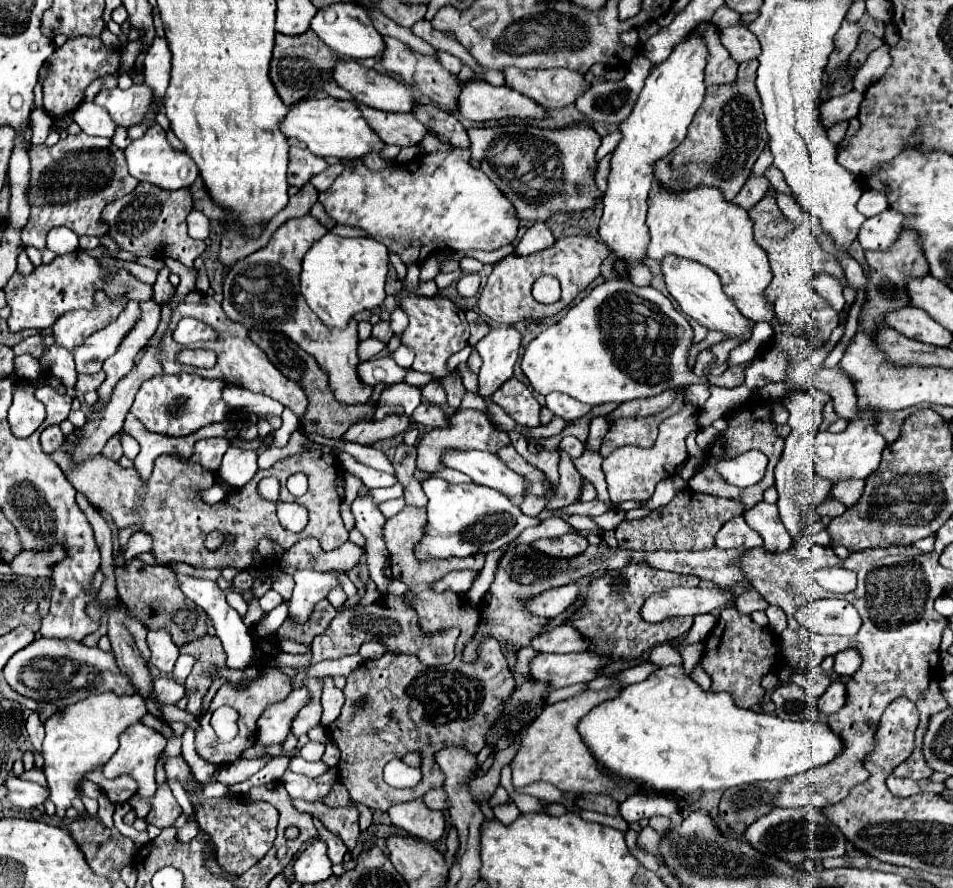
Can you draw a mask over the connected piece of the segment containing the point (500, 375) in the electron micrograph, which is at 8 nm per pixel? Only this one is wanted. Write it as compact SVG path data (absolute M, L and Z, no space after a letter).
M516 328L490 330L478 344L476 350L484 364L478 372L478 394L490 398L506 380L512 378L512 368L518 358L520 332Z

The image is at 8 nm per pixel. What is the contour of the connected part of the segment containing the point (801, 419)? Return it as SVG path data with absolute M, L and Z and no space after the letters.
M816 388L810 390L802 390L792 394L790 398L784 400L784 406L790 414L788 418L788 426L792 428L792 434L788 436L786 444L784 444L784 454L782 460L776 466L776 490L778 490L778 508L780 508L780 518L782 524L786 526L788 534L792 538L800 538L802 536L802 524L800 524L800 514L802 508L800 506L810 506L810 500L822 500L826 490L830 488L830 482L822 476L816 476L814 470L814 462L808 454L810 444L814 440L814 436L818 434L818 426L822 424L822 408L826 404L826 400L830 400L830 396L826 392L820 392Z

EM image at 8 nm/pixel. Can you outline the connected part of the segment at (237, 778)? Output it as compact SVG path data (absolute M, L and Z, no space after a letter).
M271 755L261 757L260 760L246 760L246 758L238 758L236 762L232 762L232 766L222 766L220 774L216 778L216 782L224 784L224 786L232 786L238 782L244 782L246 778L250 778L252 774L256 774L266 762L270 762L274 758Z

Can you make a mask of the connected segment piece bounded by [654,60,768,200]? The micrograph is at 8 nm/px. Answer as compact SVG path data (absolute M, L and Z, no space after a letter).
M758 60L742 62L736 86L708 86L706 98L688 126L684 142L656 164L656 182L672 192L686 192L698 186L714 186L732 200L750 176L752 164L764 150L768 134L764 130L764 114L756 90Z

